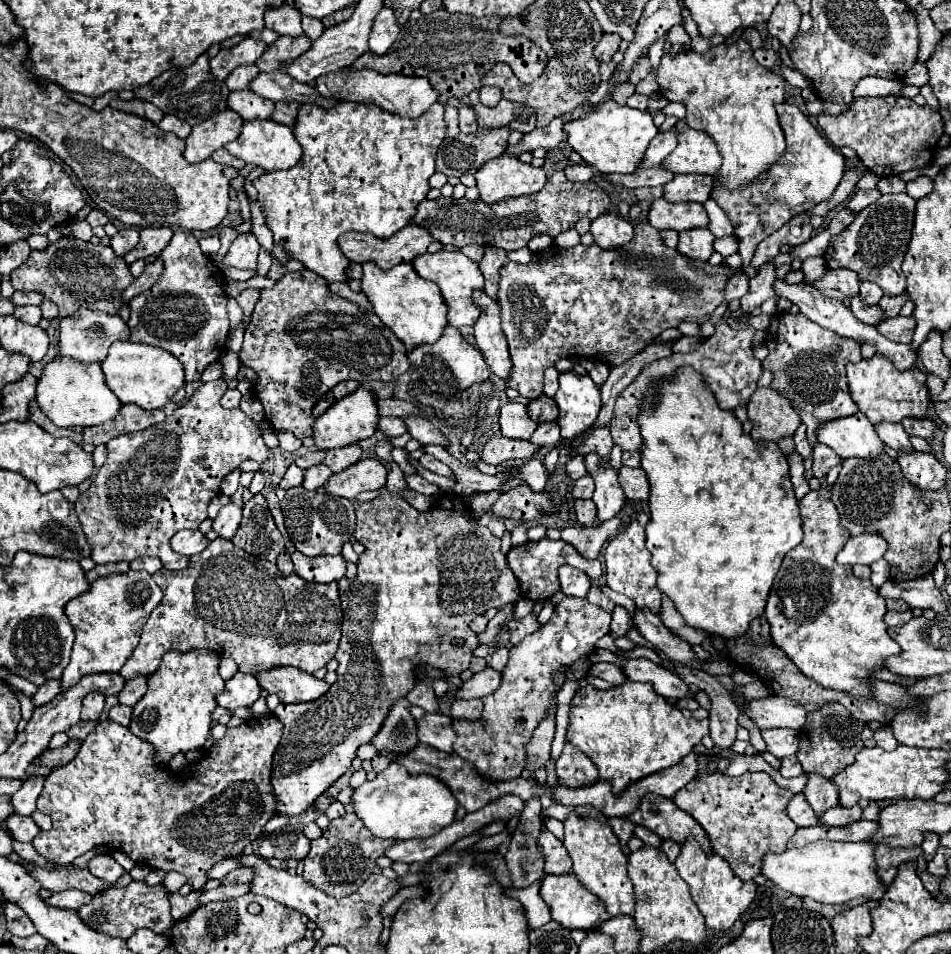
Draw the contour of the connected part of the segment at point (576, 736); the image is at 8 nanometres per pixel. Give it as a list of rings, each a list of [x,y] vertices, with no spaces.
[[[625,681],[617,687],[611,689],[595,689],[591,685],[579,689],[571,701],[571,711],[569,711],[569,727],[567,727],[567,741],[571,741],[575,747],[583,749],[591,761],[599,769],[599,777],[603,781],[609,781],[613,785],[615,795],[623,791],[623,787],[655,773],[667,767],[673,767],[679,763],[687,753],[691,753],[693,745],[701,743],[703,735],[709,733],[709,721],[697,721],[697,719],[687,719],[681,715],[677,707],[673,707],[665,697],[657,695],[651,683],[635,683],[635,681]]]

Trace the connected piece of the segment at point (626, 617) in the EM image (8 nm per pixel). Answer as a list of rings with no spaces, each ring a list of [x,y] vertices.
[[[615,607],[613,611],[613,621],[611,621],[611,637],[625,637],[629,631],[633,629],[633,621],[631,621],[631,615],[627,613],[625,607]]]

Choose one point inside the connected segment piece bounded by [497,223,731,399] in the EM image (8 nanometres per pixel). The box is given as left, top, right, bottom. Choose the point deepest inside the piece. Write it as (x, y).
(581, 302)

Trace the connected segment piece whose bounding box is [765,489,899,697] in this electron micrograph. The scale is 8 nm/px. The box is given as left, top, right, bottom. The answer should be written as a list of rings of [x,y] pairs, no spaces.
[[[809,491],[799,501],[799,507],[805,537],[783,559],[765,607],[765,617],[771,625],[771,641],[795,663],[795,667],[803,675],[807,675],[815,683],[833,691],[845,691],[855,697],[871,697],[869,687],[861,681],[867,677],[869,669],[879,669],[883,665],[883,659],[899,653],[899,645],[891,641],[891,637],[887,637],[887,625],[883,623],[883,615],[887,611],[885,599],[869,581],[851,575],[851,565],[835,563],[835,555],[843,549],[851,535],[839,521],[839,513],[831,501],[831,491]]]

